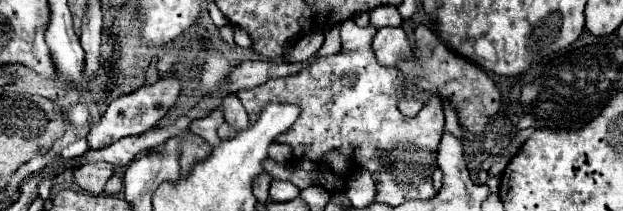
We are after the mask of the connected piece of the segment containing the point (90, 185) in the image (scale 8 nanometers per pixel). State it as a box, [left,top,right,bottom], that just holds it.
[74,163,114,195]

